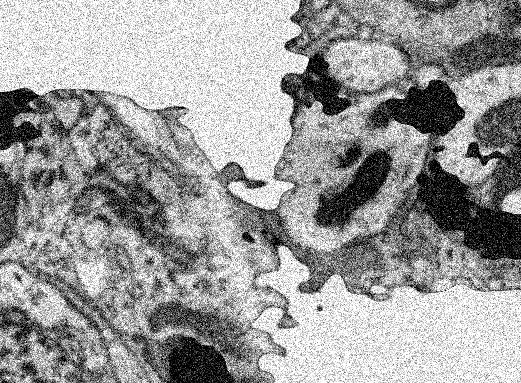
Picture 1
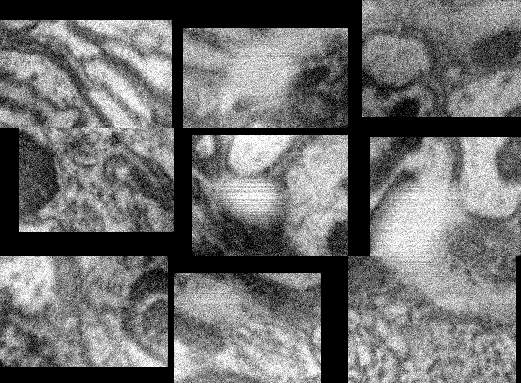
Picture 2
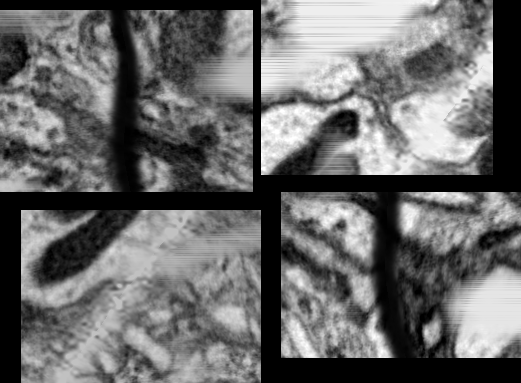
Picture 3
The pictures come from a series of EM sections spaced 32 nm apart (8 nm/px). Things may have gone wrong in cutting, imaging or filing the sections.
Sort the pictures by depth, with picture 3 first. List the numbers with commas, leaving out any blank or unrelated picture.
3, 2, 1

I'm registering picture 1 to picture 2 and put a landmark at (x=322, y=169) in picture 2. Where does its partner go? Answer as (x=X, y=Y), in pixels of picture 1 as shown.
(x=298, y=154)

